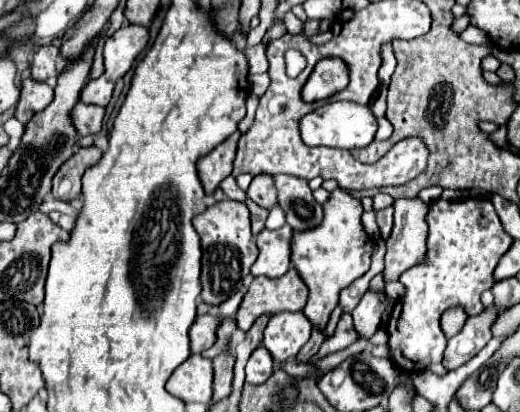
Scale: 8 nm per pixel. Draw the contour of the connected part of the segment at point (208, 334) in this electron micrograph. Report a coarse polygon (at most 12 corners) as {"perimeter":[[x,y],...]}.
{"perimeter":[[195,319],[189,331],[193,353],[203,353],[217,341],[219,319]]}

